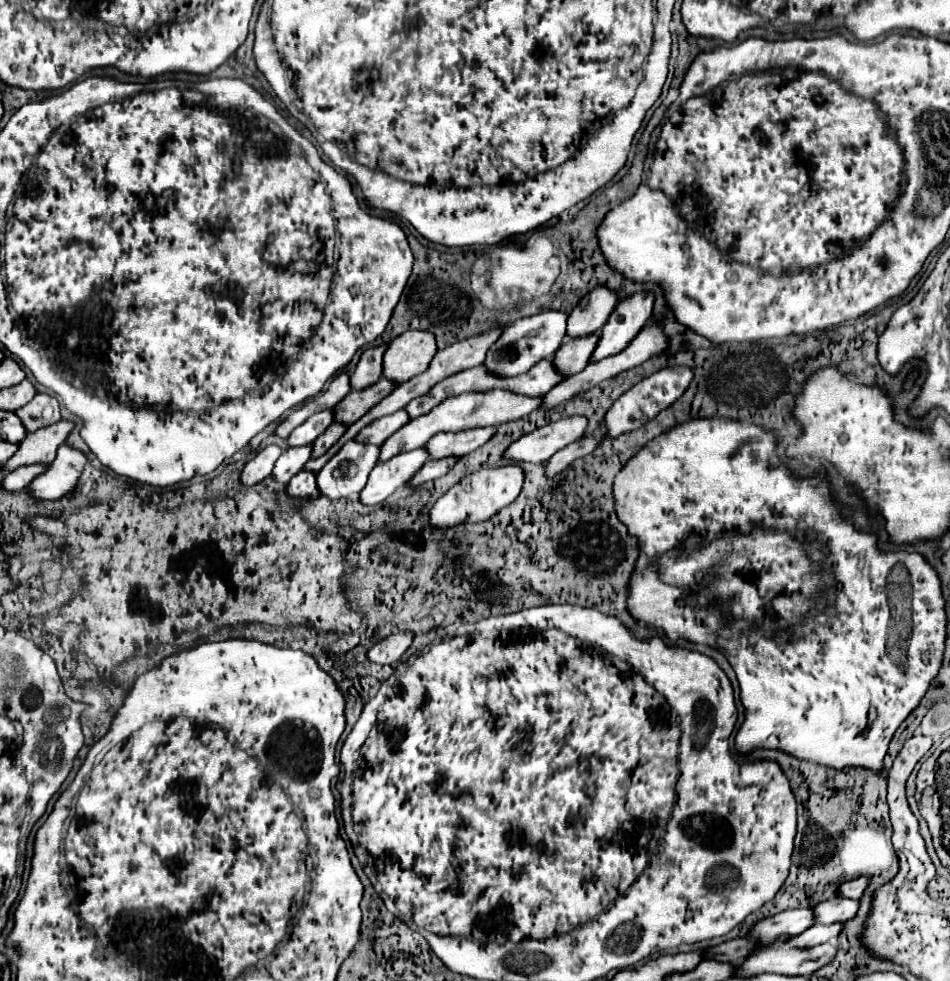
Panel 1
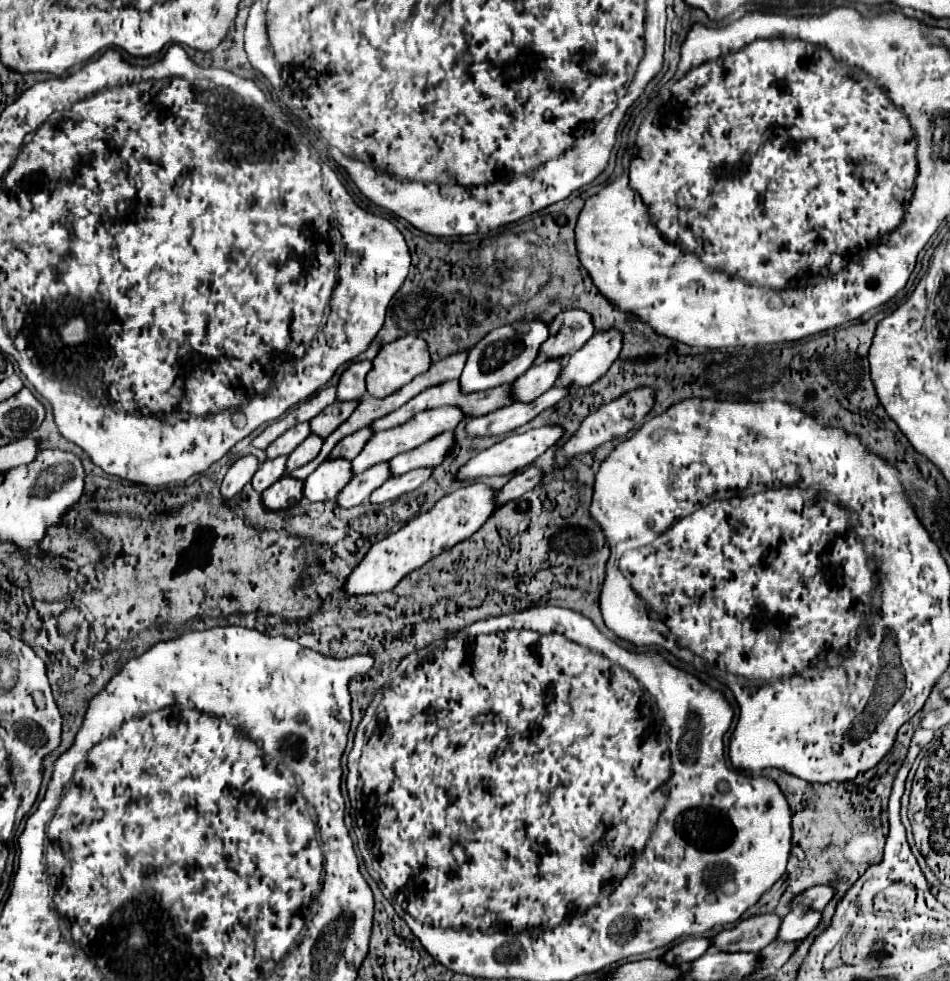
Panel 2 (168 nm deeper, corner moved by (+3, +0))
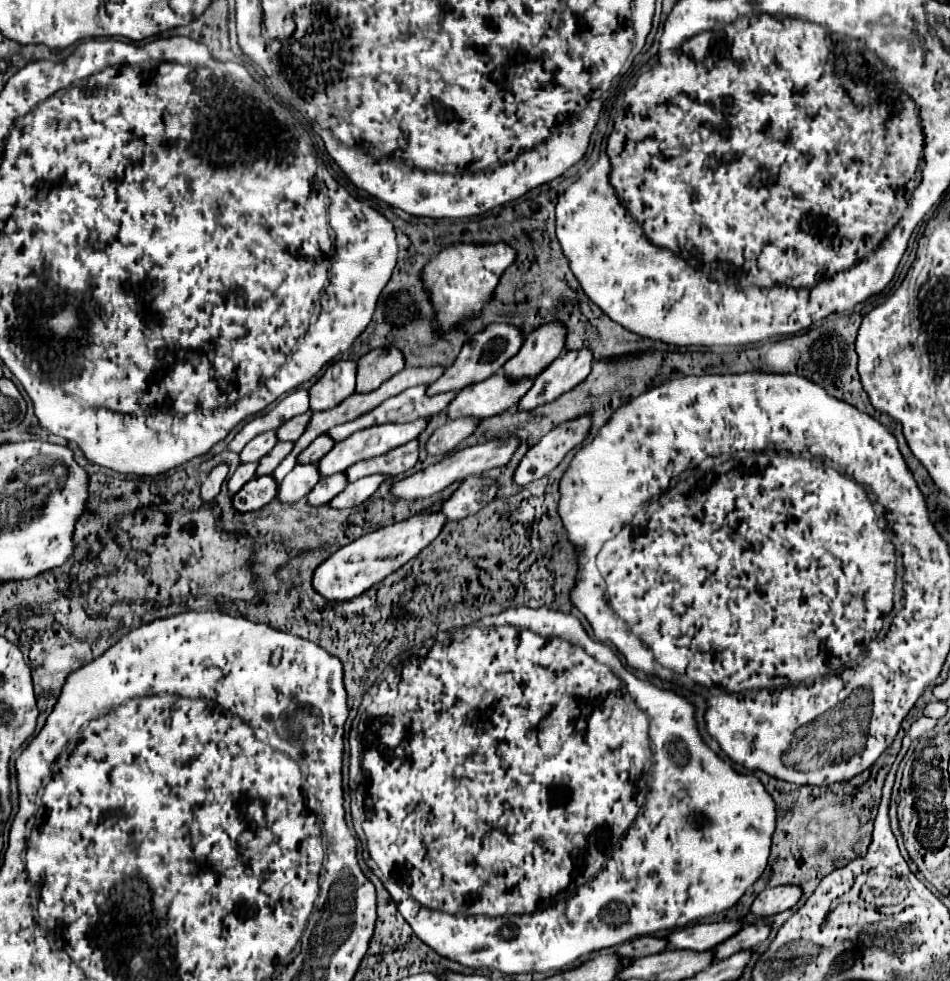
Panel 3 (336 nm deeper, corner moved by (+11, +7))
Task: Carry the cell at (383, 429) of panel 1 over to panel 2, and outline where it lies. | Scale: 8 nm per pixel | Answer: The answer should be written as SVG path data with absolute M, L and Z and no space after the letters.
M362 428L362 430L354 432L354 434L346 436L344 440L340 440L340 442L334 446L334 450L330 452L328 460L334 460L334 458L352 460L352 458L356 458L356 456L362 452L362 448L364 448L364 444L368 442L370 436L372 436L372 430L370 430L370 428Z

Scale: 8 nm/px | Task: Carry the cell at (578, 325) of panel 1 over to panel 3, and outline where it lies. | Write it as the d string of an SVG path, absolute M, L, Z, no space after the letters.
M550 321L536 327L524 341L520 353L504 365L506 375L510 379L522 377L536 377L544 371L562 351L566 345L568 329L562 321Z

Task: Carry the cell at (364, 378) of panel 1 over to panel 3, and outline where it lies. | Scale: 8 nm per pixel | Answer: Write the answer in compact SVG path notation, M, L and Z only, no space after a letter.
M336 361L326 369L326 373L310 387L312 411L326 411L342 403L354 393L356 387L356 363Z

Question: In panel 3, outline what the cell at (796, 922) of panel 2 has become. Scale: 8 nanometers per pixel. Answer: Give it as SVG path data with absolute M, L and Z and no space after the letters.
M756 923L756 925L746 925L740 933L736 933L736 937L730 937L728 941L724 941L724 945L716 947L716 961L722 961L724 957L730 957L732 953L740 951L740 949L752 949L758 943L766 941L770 935L770 925L768 923Z

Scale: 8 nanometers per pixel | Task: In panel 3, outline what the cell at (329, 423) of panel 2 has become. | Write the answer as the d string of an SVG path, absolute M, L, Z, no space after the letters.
M312 411L300 415L300 417L294 417L292 421L286 421L276 431L276 433L280 433L280 441L298 441L302 437L302 433L306 431L310 419L312 419Z

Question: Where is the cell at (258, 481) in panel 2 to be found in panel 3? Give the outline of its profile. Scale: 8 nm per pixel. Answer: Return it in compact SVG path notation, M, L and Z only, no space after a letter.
M244 463L236 469L236 473L228 479L228 491L230 493L238 493L250 479L256 477L256 469L258 469L258 463Z

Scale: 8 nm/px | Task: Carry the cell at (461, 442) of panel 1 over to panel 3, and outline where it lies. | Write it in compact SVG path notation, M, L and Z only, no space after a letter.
M414 439L406 445L400 445L384 455L364 459L364 461L352 465L350 469L346 469L346 473L348 473L348 481L358 481L362 477L376 475L376 473L396 477L396 475L412 469L416 463L418 463L418 439Z

